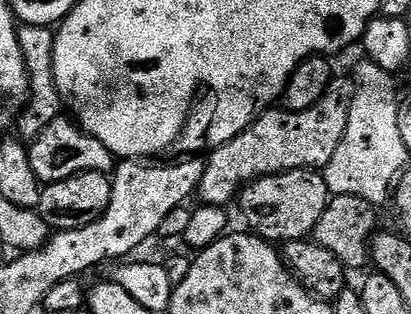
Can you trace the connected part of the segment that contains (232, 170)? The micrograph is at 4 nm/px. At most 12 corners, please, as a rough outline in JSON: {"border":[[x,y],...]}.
{"border":[[348,81],[269,108],[216,147],[197,185],[228,207],[268,174],[320,171],[347,132]]}

